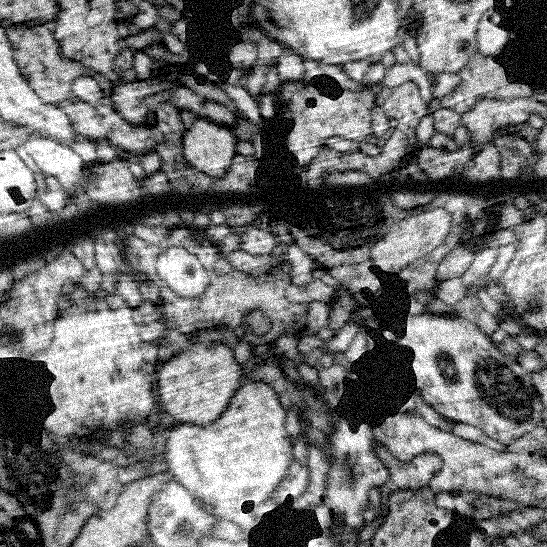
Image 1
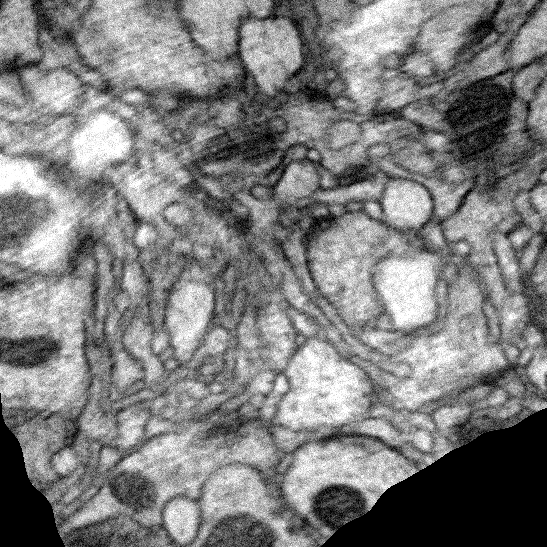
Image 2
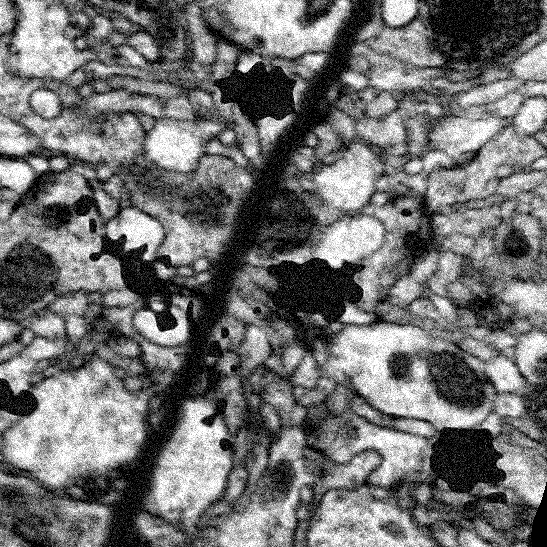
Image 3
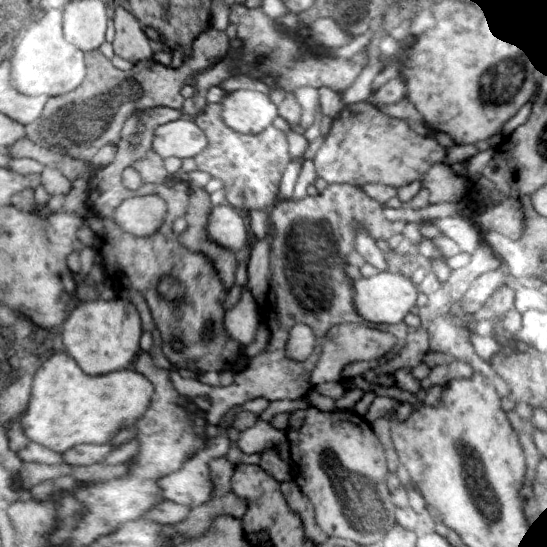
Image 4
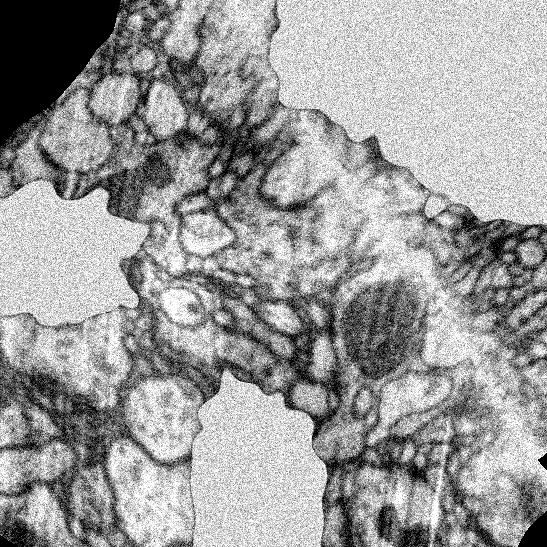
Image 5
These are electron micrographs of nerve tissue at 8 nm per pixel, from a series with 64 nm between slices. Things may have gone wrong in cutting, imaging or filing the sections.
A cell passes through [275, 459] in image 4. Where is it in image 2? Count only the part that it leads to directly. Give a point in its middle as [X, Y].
[47, 134]

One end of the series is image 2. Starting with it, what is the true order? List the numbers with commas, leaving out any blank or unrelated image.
2, 4, 5, 1, 3

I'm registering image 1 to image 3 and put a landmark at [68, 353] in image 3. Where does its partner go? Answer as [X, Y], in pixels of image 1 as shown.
[94, 279]

